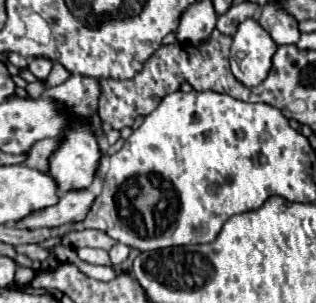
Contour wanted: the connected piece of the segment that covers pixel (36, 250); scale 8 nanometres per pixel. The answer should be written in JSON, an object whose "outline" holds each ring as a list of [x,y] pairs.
{"outline":[[[28,243],[28,245],[18,245],[16,251],[22,253],[22,255],[26,255],[26,257],[30,257],[30,259],[38,259],[38,261],[44,261],[44,259],[48,257],[48,253],[46,253],[40,245],[32,245],[32,243]]]}

